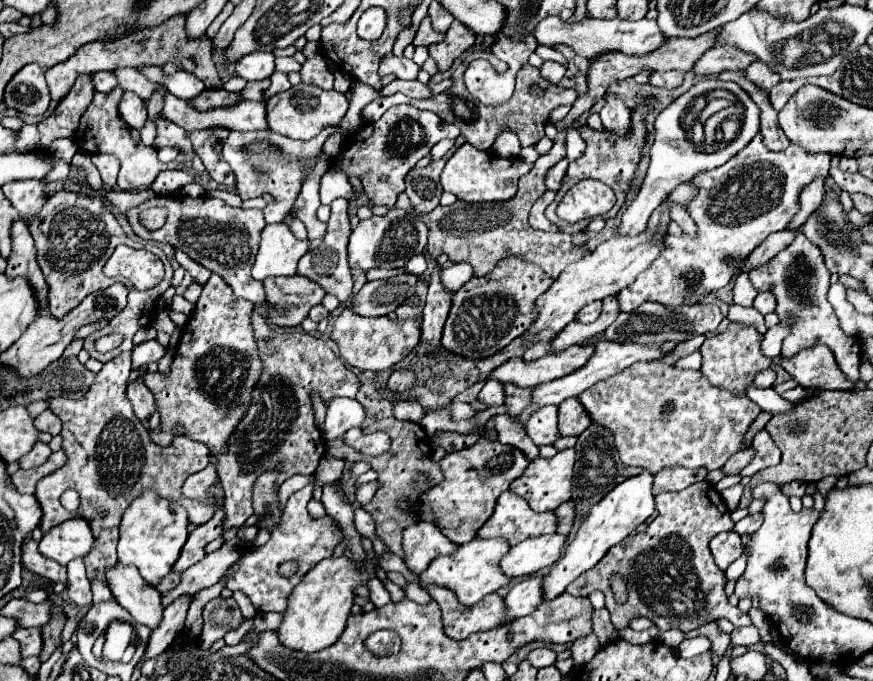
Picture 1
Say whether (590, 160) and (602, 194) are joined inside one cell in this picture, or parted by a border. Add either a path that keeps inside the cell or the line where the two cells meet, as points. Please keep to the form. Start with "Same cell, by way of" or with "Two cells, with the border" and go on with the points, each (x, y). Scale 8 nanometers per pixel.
Two cells, with the border (562, 199), (565, 193), (575, 183), (581, 181), (581, 179), (598, 179), (612, 187), (617, 198), (615, 206), (602, 217)

